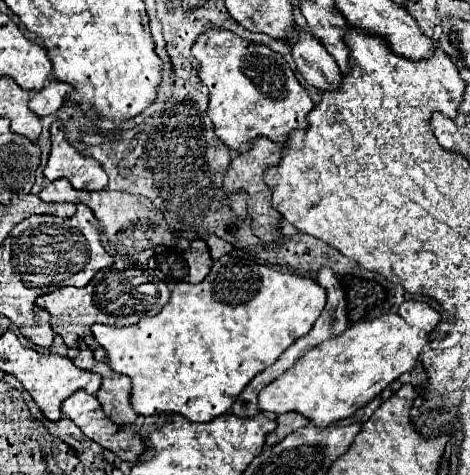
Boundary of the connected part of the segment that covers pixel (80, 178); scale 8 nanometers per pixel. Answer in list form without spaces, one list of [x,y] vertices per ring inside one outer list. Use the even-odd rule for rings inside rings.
[[[54,121],[50,127],[50,137],[52,137],[52,151],[48,165],[44,169],[46,179],[56,181],[60,177],[70,179],[74,189],[84,189],[84,191],[98,191],[104,189],[108,183],[108,177],[100,163],[88,155],[82,155],[68,143],[64,137],[64,125],[62,121]]]

